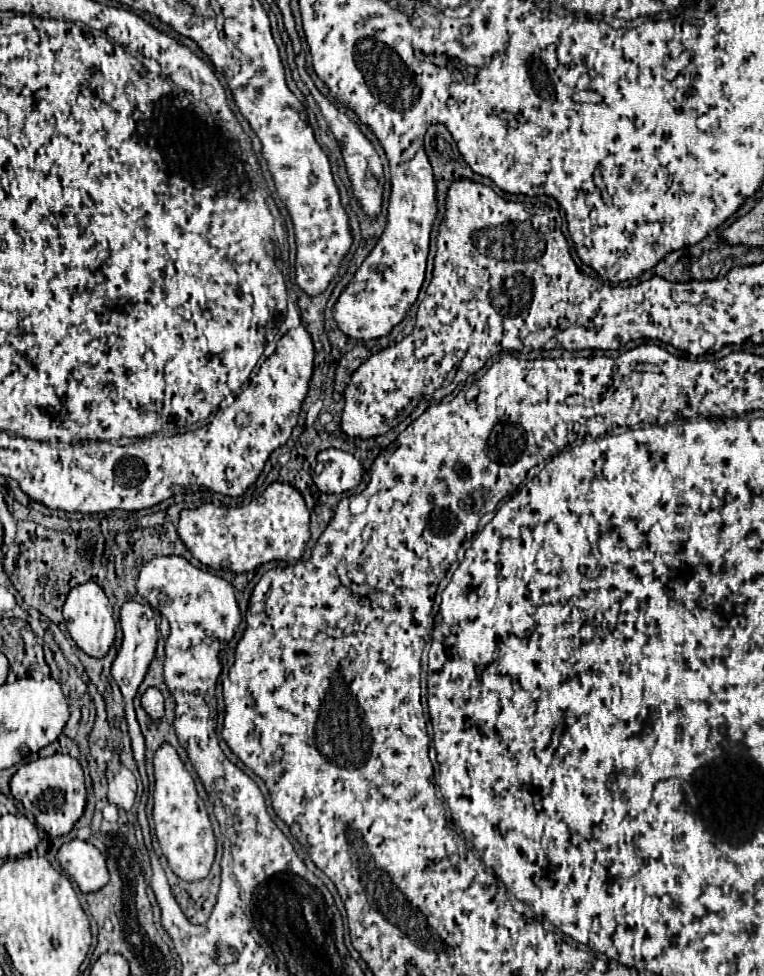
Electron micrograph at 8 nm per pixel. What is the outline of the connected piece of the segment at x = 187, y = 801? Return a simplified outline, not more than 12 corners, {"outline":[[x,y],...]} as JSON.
{"outline":[[159,747],[153,823],[179,879],[207,877],[207,809],[177,751]]}

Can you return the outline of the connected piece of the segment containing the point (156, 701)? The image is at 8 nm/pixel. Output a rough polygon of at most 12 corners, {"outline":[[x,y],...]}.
{"outline":[[147,689],[143,709],[153,717],[163,717],[163,695],[159,689]]}

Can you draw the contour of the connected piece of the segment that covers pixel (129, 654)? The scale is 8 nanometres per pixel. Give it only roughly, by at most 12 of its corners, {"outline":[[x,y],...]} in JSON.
{"outline":[[149,605],[121,607],[123,645],[111,675],[125,699],[133,755],[145,775],[145,739],[133,699],[159,633]]}

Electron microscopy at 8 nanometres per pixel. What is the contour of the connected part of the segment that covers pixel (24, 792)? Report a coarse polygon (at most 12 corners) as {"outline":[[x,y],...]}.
{"outline":[[63,753],[23,765],[11,795],[49,837],[87,805],[83,769]]}

